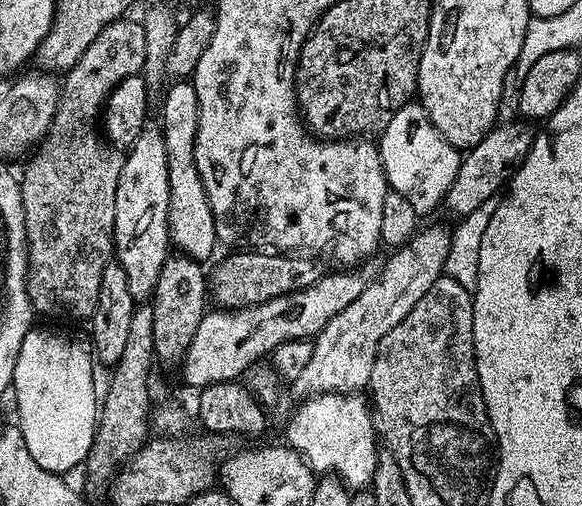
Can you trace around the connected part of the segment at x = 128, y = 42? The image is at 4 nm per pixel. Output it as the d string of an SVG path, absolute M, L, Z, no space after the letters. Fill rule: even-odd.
M123 16L109 22L100 36L88 44L80 60L61 79L54 120L38 148L42 150L35 149L29 155L30 163L20 174L26 229L26 291L39 315L86 320L96 308L102 269L112 254L116 184L122 158L114 158L114 150L101 133L90 133L118 82L143 73L145 35L141 21Z

